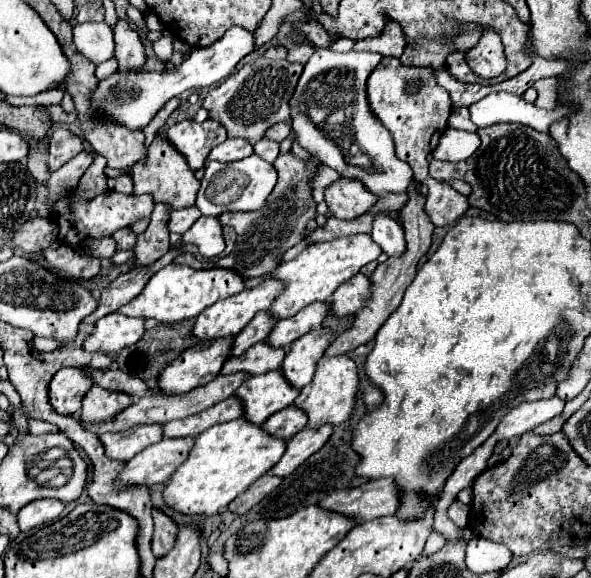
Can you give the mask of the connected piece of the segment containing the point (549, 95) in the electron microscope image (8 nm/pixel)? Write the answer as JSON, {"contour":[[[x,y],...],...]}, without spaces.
{"contour":[[[548,77],[548,79],[538,79],[534,83],[534,89],[538,91],[538,99],[536,99],[536,107],[542,107],[542,109],[552,109],[556,107],[556,97],[558,97],[558,83],[560,83],[560,77]]]}

